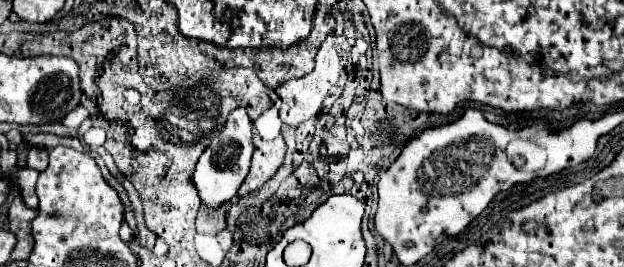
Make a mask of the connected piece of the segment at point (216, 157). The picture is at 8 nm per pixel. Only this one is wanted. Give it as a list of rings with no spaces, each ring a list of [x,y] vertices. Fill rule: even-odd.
[[[236,108],[230,112],[226,126],[222,132],[212,140],[212,144],[204,150],[200,156],[196,170],[194,170],[194,186],[198,190],[200,200],[208,208],[220,208],[224,202],[232,200],[244,182],[248,168],[250,168],[250,158],[252,158],[252,122],[246,114],[244,108]]]

